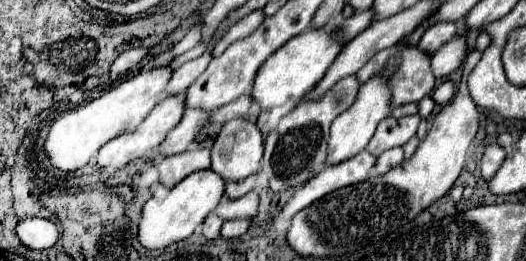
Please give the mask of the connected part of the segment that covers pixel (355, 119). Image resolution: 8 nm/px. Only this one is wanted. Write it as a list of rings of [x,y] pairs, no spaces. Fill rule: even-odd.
[[[391,58],[379,74],[375,74],[365,84],[361,84],[359,94],[357,94],[355,102],[351,104],[351,108],[347,108],[343,114],[339,114],[335,118],[335,122],[331,124],[331,138],[329,138],[329,148],[327,148],[329,166],[339,164],[339,162],[359,154],[361,150],[365,150],[365,146],[369,144],[369,140],[373,138],[373,134],[377,130],[377,124],[391,114],[391,88],[387,84],[387,80],[397,72],[397,68],[399,68],[399,60]]]

